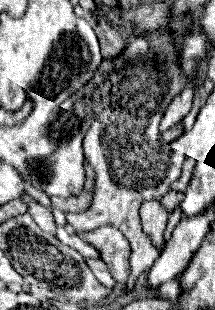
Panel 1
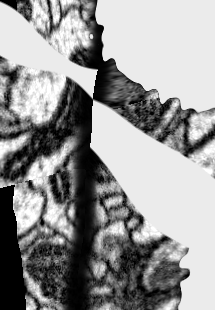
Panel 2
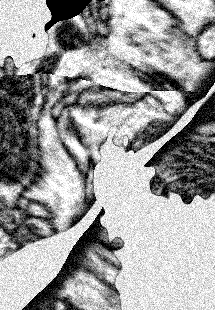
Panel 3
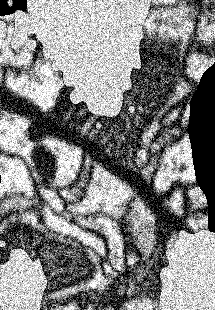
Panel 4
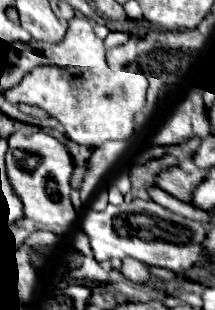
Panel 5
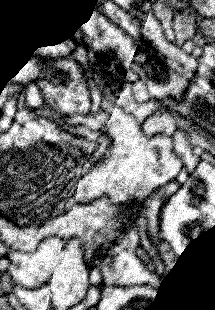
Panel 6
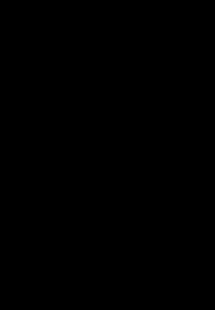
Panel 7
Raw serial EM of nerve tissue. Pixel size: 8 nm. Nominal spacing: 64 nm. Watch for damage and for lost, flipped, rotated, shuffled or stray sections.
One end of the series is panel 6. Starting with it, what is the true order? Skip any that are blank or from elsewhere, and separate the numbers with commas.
6, 5, 3, 2, 4, 1

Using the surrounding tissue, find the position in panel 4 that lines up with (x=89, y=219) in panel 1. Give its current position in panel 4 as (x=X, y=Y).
(x=89, y=212)

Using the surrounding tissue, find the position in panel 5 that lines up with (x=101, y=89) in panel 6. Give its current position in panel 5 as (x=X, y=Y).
(x=162, y=208)

